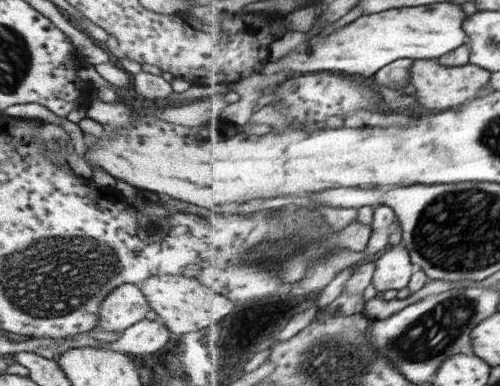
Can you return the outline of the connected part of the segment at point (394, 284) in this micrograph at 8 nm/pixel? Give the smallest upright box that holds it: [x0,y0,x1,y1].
[373,243,415,291]

